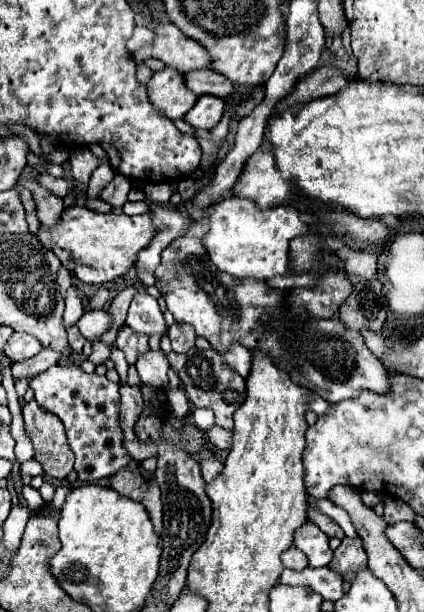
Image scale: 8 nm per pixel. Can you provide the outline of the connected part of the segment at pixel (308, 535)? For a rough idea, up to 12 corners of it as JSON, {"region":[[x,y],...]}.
{"region":[[306,521],[296,529],[294,545],[310,567],[332,561],[328,535]]}

